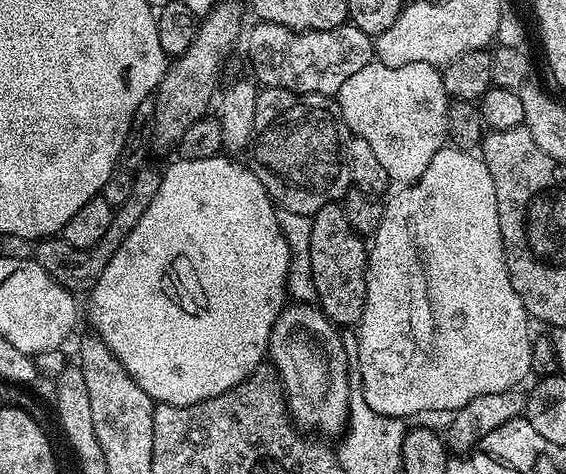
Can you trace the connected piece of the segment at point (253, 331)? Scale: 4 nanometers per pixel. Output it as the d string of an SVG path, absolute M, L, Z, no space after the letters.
M227 154L210 156L209 158L193 158L192 160L179 158L176 159L176 164L169 165L167 169L164 167L161 172L161 186L157 190L157 194L153 197L153 202L149 202L149 210L145 210L145 214L141 214L141 222L137 222L137 226L133 226L129 238L125 238L125 242L121 242L117 254L113 254L113 258L109 258L109 266L105 266L105 270L97 278L97 282L89 289L91 301L87 304L87 316L91 319L92 326L95 327L92 328L94 335L101 337L105 342L105 346L109 346L109 350L113 350L113 354L119 359L121 366L125 366L125 370L131 375L133 382L137 382L137 386L141 386L141 390L145 390L145 394L149 394L151 400L161 404L189 406L197 402L205 402L209 398L217 398L217 394L225 394L231 388L236 388L253 369L264 363L265 357L267 356L267 343L271 337L271 331L289 300L287 295L287 275L289 274L291 251L289 250L289 242L285 242L285 234L279 229L279 212L277 211L277 205L265 190L265 186L261 186L257 174L253 174L251 167L246 163L238 164L235 160L238 159L232 158Z

